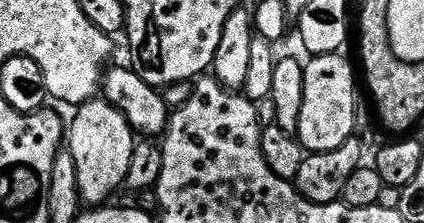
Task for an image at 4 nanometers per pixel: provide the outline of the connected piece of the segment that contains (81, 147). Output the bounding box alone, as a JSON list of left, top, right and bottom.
[67,97,135,205]

